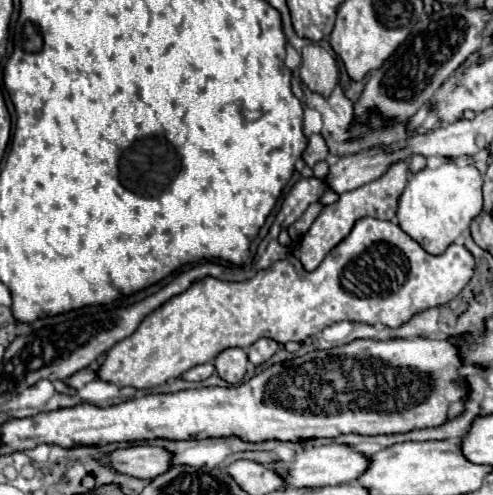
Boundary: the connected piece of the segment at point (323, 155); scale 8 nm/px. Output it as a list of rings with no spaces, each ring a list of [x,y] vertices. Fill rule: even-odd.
[[[312,134],[312,136],[308,138],[308,148],[304,150],[302,160],[304,160],[308,166],[314,166],[316,162],[326,160],[326,158],[328,158],[326,142],[322,140],[322,136],[320,136],[320,134]]]

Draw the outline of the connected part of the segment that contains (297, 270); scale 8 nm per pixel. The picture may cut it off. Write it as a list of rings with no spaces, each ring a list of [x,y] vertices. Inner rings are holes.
[[[362,218],[314,272],[304,272],[300,260],[290,256],[290,260],[274,262],[270,268],[264,268],[254,278],[244,282],[224,282],[210,276],[202,278],[186,292],[170,298],[160,310],[154,310],[150,316],[146,316],[132,336],[114,344],[114,348],[106,352],[106,360],[98,364],[96,376],[118,388],[130,386],[144,390],[154,388],[170,378],[178,378],[198,364],[212,362],[226,348],[234,346],[248,350],[248,346],[260,338],[272,338],[278,344],[286,344],[290,340],[302,342],[308,336],[316,336],[324,328],[344,320],[400,328],[402,324],[410,322],[414,314],[454,300],[470,282],[472,272],[474,258],[460,244],[452,244],[442,256],[430,256],[418,242],[406,236],[396,222]]]

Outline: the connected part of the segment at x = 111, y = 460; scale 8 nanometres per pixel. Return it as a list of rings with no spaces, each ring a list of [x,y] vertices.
[[[130,446],[118,448],[106,454],[108,468],[134,476],[134,478],[156,478],[170,468],[170,454],[158,446]]]

